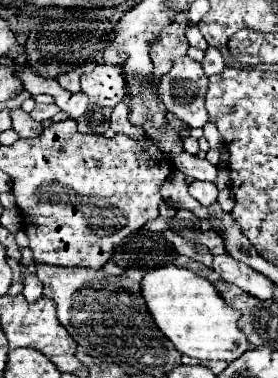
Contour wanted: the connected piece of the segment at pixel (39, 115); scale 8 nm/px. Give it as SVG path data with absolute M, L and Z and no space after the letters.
M36 105L36 109L30 113L36 121L46 121L46 119L52 119L56 113L60 111L58 105Z

